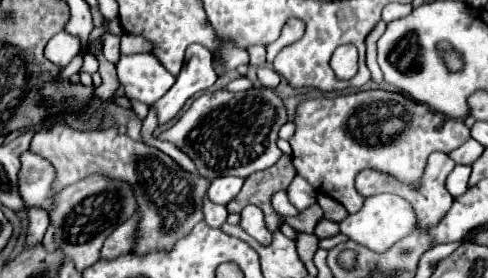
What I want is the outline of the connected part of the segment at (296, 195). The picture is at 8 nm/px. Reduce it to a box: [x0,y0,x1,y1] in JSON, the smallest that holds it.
[288,176,316,210]

